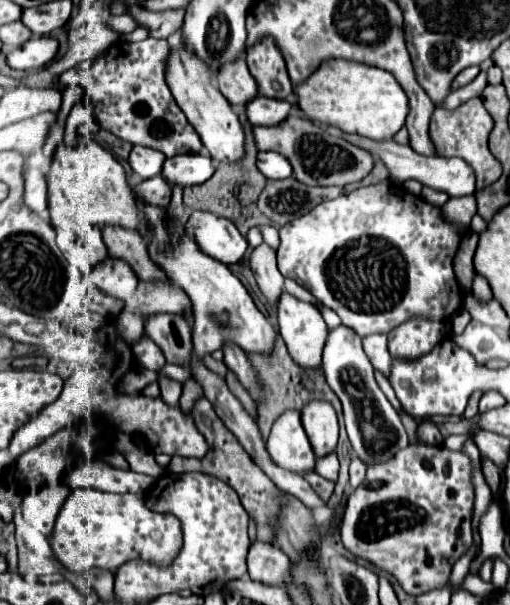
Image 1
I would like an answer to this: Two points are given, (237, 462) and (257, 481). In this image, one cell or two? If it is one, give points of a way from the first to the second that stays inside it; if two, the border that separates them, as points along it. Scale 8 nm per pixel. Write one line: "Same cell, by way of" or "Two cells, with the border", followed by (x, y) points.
Same cell, by way of (244, 475)

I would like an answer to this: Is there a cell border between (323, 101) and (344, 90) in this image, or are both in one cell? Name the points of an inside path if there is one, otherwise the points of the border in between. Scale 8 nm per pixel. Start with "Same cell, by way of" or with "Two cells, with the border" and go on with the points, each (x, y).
Same cell, by way of (335, 96)

